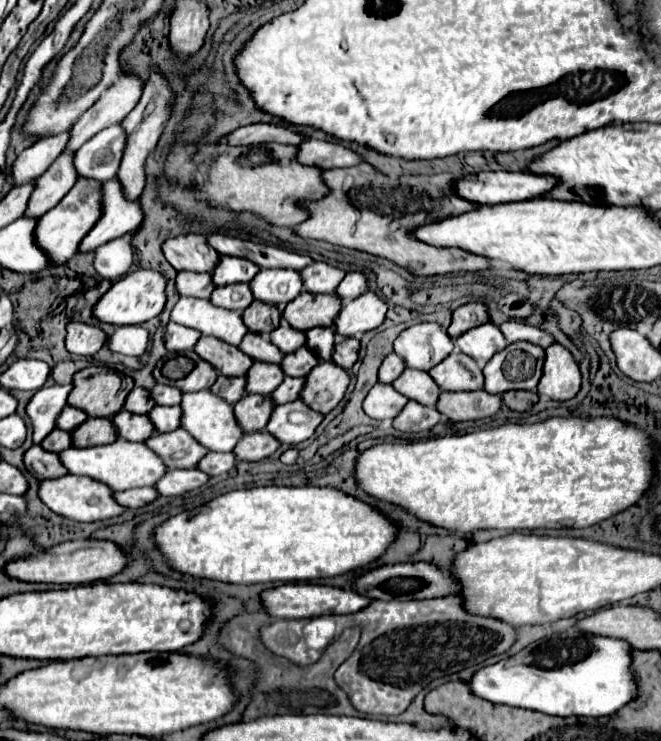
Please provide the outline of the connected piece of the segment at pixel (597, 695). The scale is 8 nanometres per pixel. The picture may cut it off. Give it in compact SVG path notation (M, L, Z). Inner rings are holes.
M575 628L541 638L519 654L477 670L469 686L473 694L493 704L537 710L561 718L611 716L639 696L631 644L621 638L595 636Z

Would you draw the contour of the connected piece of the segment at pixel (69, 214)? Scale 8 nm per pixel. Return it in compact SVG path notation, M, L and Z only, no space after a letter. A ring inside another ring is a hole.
M79 178L75 182L75 186L65 194L65 198L51 208L45 216L39 218L37 230L35 230L35 238L37 244L41 244L41 248L49 254L49 258L53 260L53 264L65 264L79 248L81 240L89 234L89 228L93 228L93 224L97 224L97 220L103 214L103 190L101 190L101 182L99 180L87 180L87 178Z

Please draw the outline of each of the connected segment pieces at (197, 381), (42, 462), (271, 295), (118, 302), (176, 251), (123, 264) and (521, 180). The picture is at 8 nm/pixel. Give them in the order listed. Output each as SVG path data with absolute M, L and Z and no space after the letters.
M193 348L185 350L185 354L187 354L189 358L193 358L197 366L195 366L195 370L193 370L189 376L185 376L185 378L181 378L181 380L175 380L173 386L181 388L181 392L199 392L199 390L211 388L213 382L215 382L217 376L219 376L217 370L215 370L215 366L209 364L207 360L203 360Z
M33 444L27 452L25 452L25 466L31 474L39 476L41 480L45 478L59 478L67 474L67 468L63 466L63 462L59 460L59 454L55 452L47 452L41 446Z
M267 268L251 280L251 292L257 300L275 304L281 310L301 294L303 278L291 268Z
M137 268L135 272L123 276L121 280L117 280L109 292L95 304L93 308L93 316L99 322L107 322L107 324L117 324L117 326L125 326L125 324L143 324L155 316L161 314L161 310L165 308L167 302L167 278L151 268Z
M193 232L169 238L163 244L163 252L177 272L213 272L219 260L219 254L213 250L213 246L209 246L205 236Z
M131 230L111 242L101 244L95 250L95 270L103 278L121 278L123 274L129 272L133 264L133 236L137 232Z
M479 172L457 180L457 194L477 204L503 204L541 198L559 184L557 176L535 172Z

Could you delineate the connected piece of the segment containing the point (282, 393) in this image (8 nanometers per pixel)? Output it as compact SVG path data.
M287 376L283 380L283 384L271 394L273 402L275 404L287 404L287 402L293 402L299 398L301 390L305 386L305 378L293 378L293 376Z

